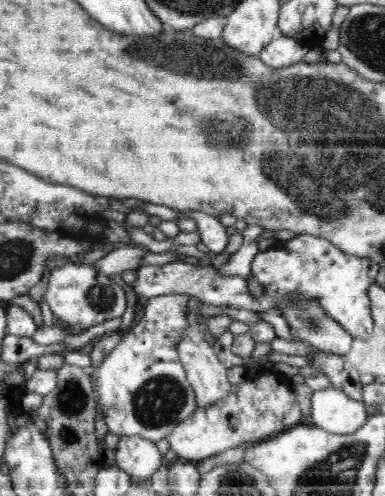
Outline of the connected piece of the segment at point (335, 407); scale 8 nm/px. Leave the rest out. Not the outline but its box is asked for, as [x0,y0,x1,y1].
[311,386,369,434]

